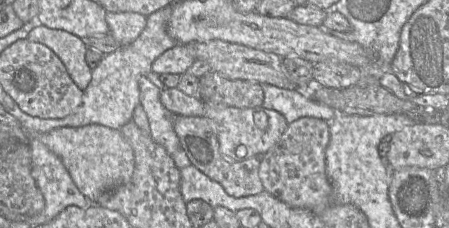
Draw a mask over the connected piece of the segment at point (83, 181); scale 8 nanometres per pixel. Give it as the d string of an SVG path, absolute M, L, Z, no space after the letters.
M100 124L60 127L39 135L38 139L61 160L78 190L91 203L126 184L133 175L134 152L120 130Z

